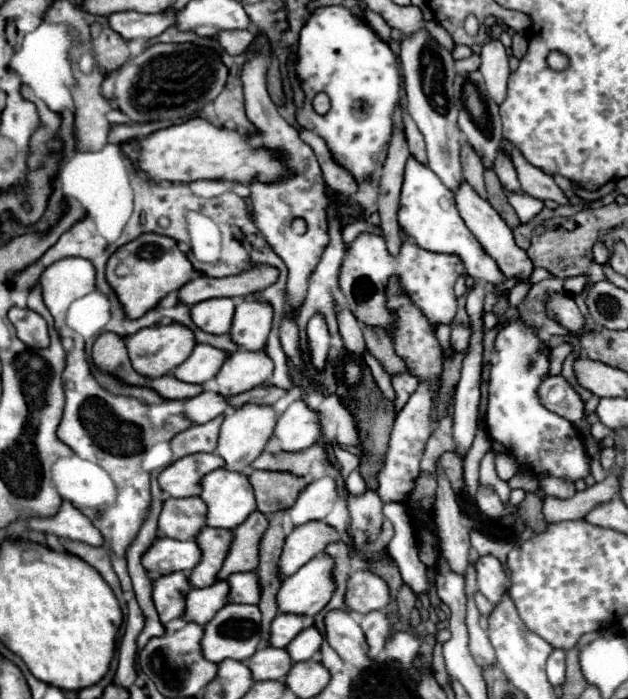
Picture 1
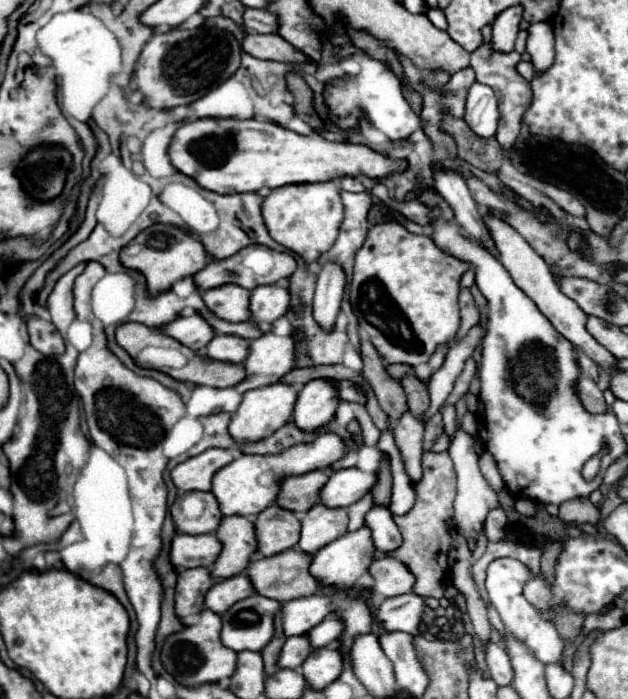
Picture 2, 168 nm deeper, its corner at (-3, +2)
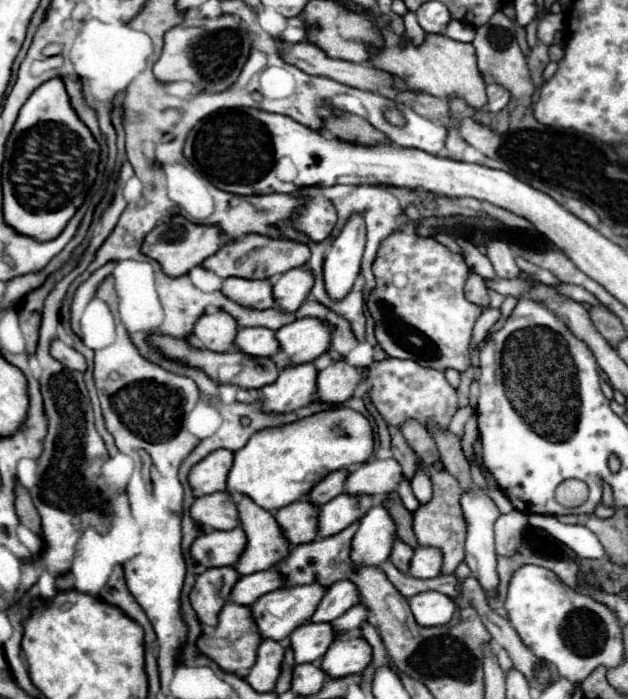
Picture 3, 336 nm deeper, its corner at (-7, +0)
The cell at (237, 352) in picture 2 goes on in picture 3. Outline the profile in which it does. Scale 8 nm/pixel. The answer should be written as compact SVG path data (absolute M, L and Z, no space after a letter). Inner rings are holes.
M243 327L237 333L235 345L239 351L251 355L251 357L271 357L277 351L281 351L281 345L275 337L273 329L267 327Z

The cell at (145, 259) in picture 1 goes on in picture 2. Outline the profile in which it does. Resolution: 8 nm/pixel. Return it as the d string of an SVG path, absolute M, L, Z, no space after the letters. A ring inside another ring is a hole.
M155 223L121 249L121 265L143 273L143 277L147 279L147 293L155 297L171 289L175 281L183 277L193 277L197 271L201 271L207 265L207 253L201 241L197 241L193 235L181 231L179 227Z

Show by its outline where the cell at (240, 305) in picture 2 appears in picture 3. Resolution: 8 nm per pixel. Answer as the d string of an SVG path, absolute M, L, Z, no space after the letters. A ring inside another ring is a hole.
M227 277L221 291L229 299L233 299L233 301L245 305L245 307L253 307L253 309L269 309L269 307L275 307L271 279Z

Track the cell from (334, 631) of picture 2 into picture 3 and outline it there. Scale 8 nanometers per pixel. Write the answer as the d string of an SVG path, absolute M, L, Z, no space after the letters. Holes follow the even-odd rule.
M363 603L353 605L349 611L345 611L341 617L337 617L337 621L333 621L333 631L335 635L339 633L347 633L359 625L363 625L369 617L369 609Z

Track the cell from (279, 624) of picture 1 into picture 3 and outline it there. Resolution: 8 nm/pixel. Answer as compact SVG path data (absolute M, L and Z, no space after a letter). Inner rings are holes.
M337 581L327 589L327 593L325 593L323 601L319 603L319 607L317 607L315 615L311 617L311 621L315 621L315 623L333 621L357 603L359 603L357 585L353 585L351 581Z

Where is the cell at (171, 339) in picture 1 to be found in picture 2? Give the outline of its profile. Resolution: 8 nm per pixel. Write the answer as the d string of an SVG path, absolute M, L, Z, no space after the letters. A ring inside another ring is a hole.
M199 315L177 317L175 321L161 327L161 333L177 339L181 345L187 345L191 351L203 351L205 345L213 339L213 329Z

